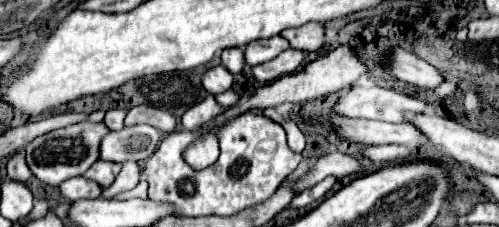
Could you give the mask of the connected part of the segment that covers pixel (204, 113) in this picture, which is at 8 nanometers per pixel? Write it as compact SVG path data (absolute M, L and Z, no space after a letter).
M208 95L202 103L194 105L192 109L188 109L188 111L184 113L182 125L184 125L186 129L190 129L190 131L196 131L200 125L212 121L212 119L214 119L216 115L220 115L222 111L224 111L224 109L214 101L214 97Z

